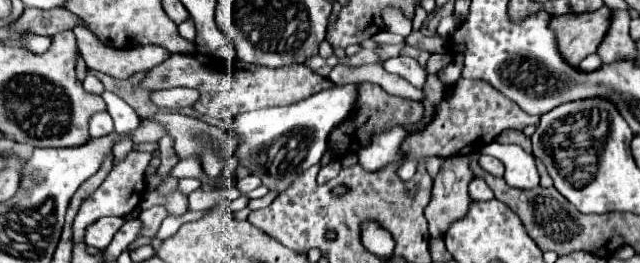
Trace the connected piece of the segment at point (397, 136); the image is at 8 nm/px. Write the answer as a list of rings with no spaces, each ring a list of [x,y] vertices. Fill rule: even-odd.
[[[390,129],[382,135],[374,135],[374,143],[370,147],[366,147],[366,151],[358,153],[358,163],[364,171],[380,171],[388,165],[394,163],[402,163],[404,161],[404,151],[402,151],[402,143],[406,141],[408,131],[406,129]]]

